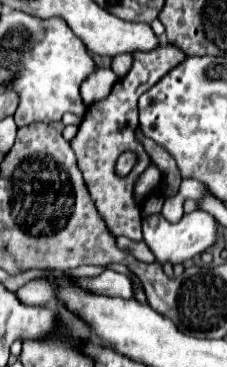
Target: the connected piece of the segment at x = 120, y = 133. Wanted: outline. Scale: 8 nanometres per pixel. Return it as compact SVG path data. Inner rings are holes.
M162 40L154 50L134 52L132 56L134 56L134 62L128 74L122 76L114 84L112 92L104 100L88 106L82 118L82 124L78 128L78 134L70 144L72 144L72 150L76 152L78 166L84 174L84 182L90 190L90 196L98 212L104 216L112 234L128 236L130 240L140 242L142 240L142 216L140 216L140 208L136 208L138 204L134 200L134 186L140 174L152 164L152 160L146 154L142 142L138 144L138 138L136 138L136 128L138 128L138 106L136 104L138 104L138 98L144 92L148 92L174 66L178 66L186 58L186 54L174 44ZM126 150L138 154L138 164L128 174L126 180L120 180L120 176L116 176L114 172L114 162L116 162L116 156L120 156L120 152L126 152Z

